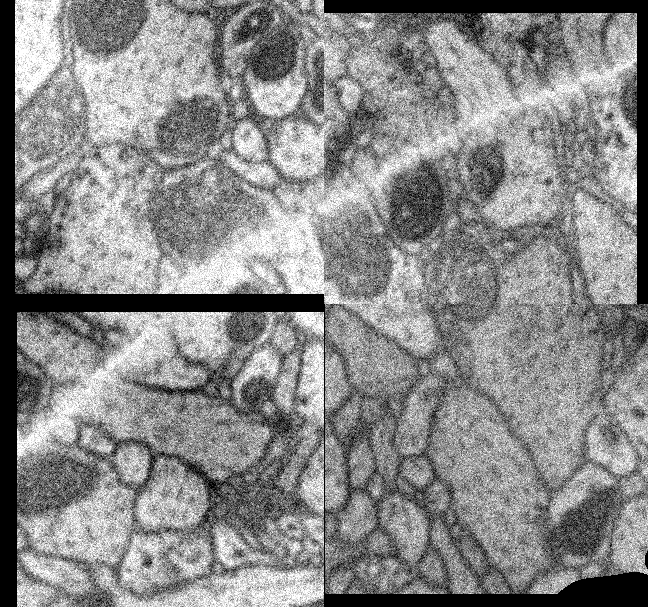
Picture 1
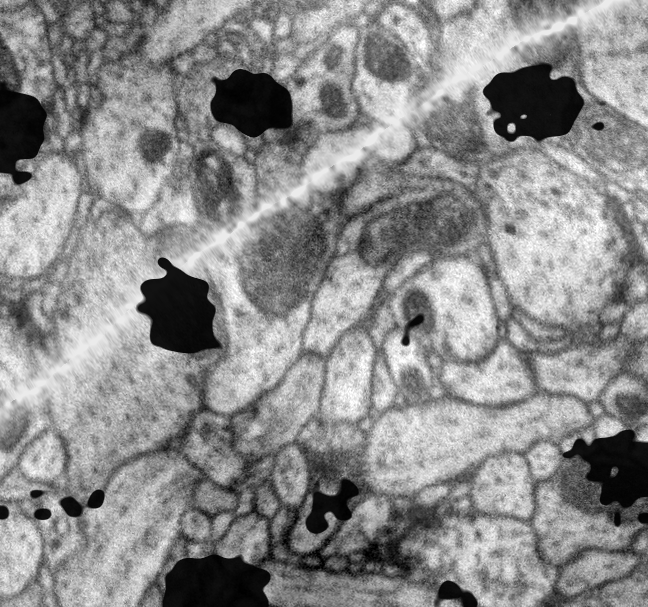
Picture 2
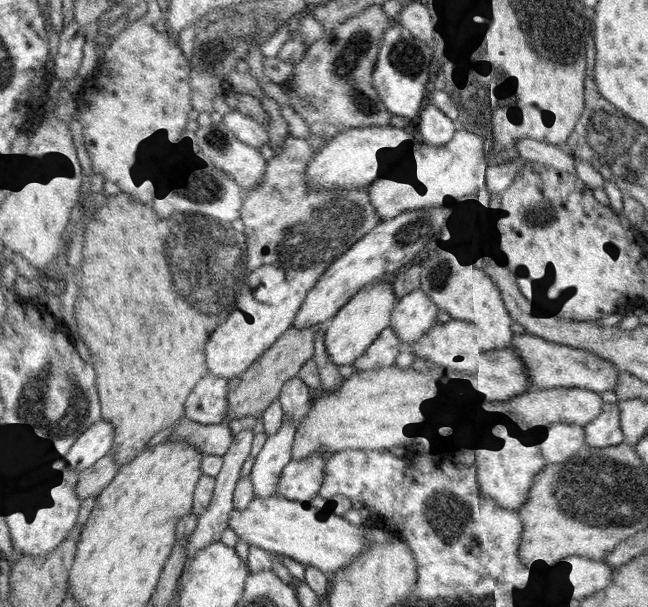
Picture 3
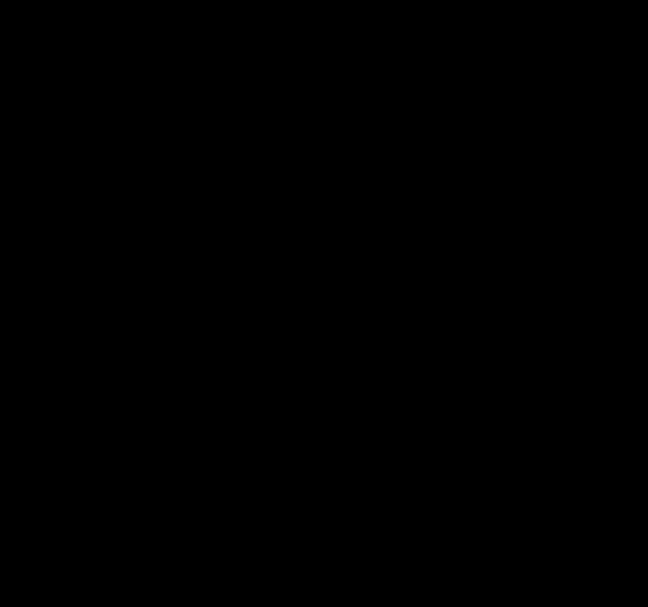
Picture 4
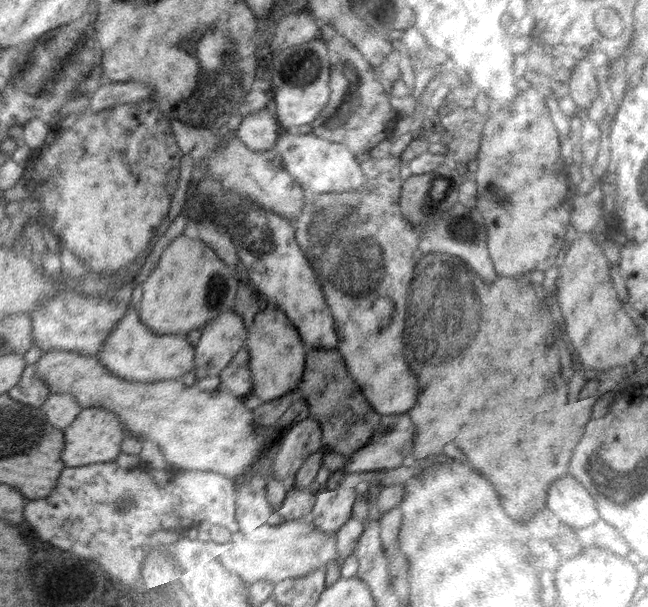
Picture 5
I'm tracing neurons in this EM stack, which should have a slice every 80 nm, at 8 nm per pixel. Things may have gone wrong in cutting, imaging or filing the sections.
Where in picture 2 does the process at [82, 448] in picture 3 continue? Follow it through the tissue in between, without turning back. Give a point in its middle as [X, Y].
[43, 462]

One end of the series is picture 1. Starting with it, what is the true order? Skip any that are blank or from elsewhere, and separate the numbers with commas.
1, 2, 5, 3

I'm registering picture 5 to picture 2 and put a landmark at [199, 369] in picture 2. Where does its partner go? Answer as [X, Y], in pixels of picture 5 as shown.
[421, 380]

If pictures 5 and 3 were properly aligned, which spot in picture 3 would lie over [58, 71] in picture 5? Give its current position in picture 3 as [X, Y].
[610, 155]

